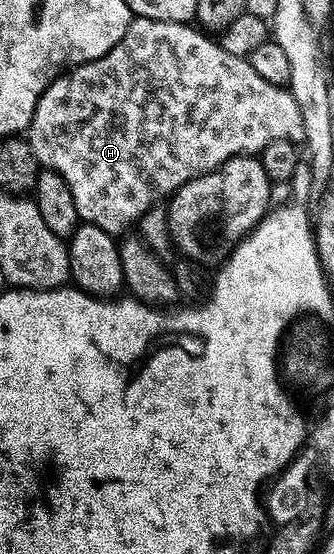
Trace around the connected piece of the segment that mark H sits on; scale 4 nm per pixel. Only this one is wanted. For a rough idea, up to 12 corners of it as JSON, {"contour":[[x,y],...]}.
{"contour":[[134,17],[40,95],[32,155],[111,235],[305,142],[289,88]]}

